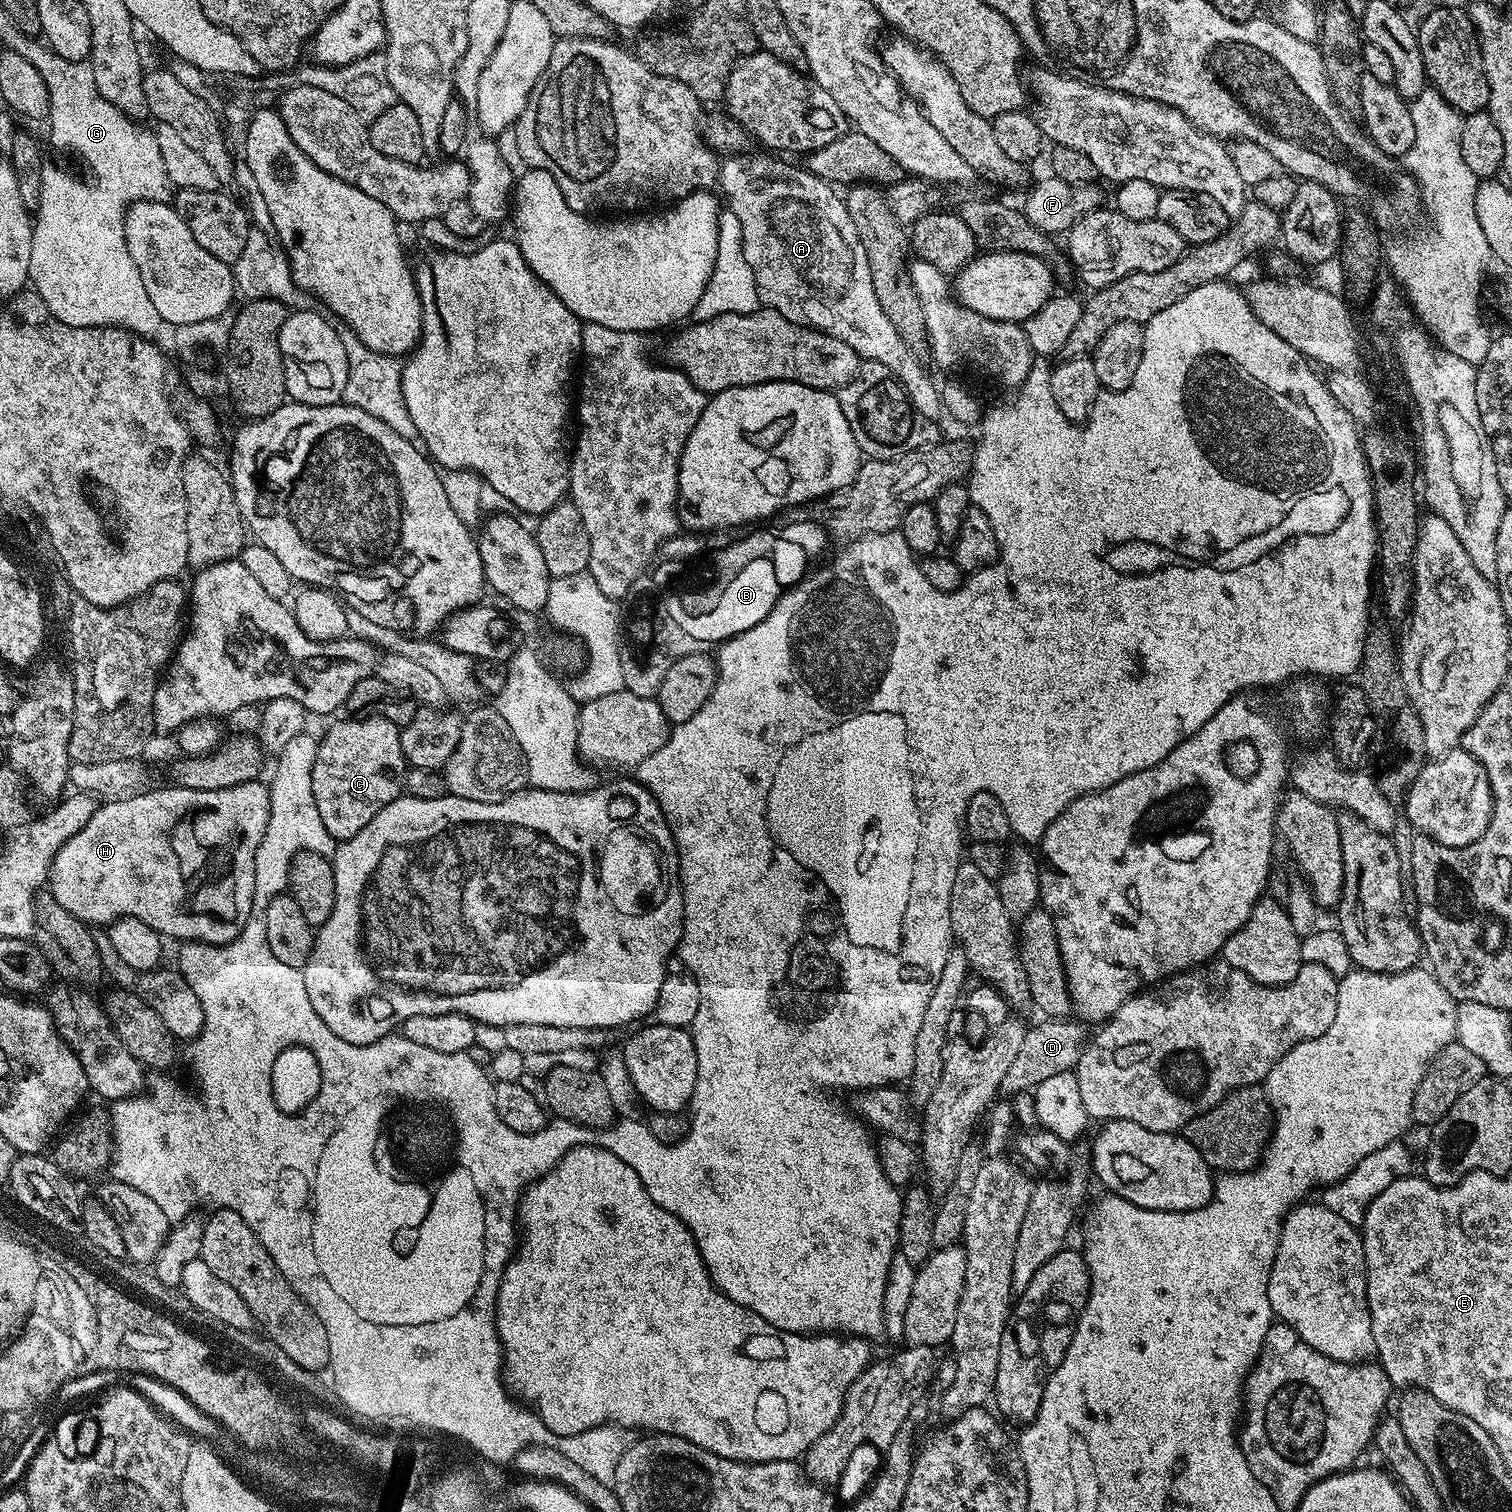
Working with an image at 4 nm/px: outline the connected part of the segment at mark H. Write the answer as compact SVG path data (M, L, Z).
M260 780L242 782L238 786L226 786L222 790L190 790L179 786L172 788L153 787L140 796L120 801L101 803L95 814L85 824L79 825L64 841L58 854L52 860L52 868L48 872L47 891L65 910L70 910L74 918L78 918L89 926L109 926L120 917L129 916L152 927L160 937L175 942L195 942L198 944L228 944L246 926L246 918L250 918L250 910L254 902L254 858L258 854L258 846L268 829L272 817L272 794L267 783Z

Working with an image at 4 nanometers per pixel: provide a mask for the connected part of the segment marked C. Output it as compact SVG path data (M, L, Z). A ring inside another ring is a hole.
M371 716L365 720L359 718L343 718L337 724L332 724L319 737L312 771L312 789L314 790L314 806L318 806L318 815L332 836L339 842L354 838L362 826L378 814L390 802L394 802L404 792L404 773L406 761L402 754L400 741L401 725L390 722L386 718Z

